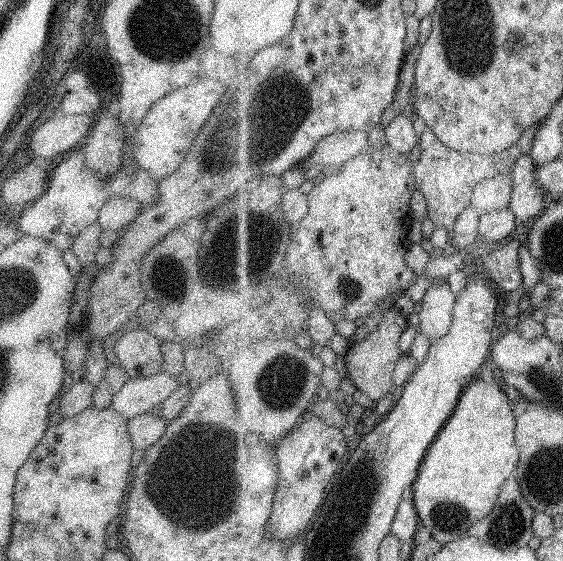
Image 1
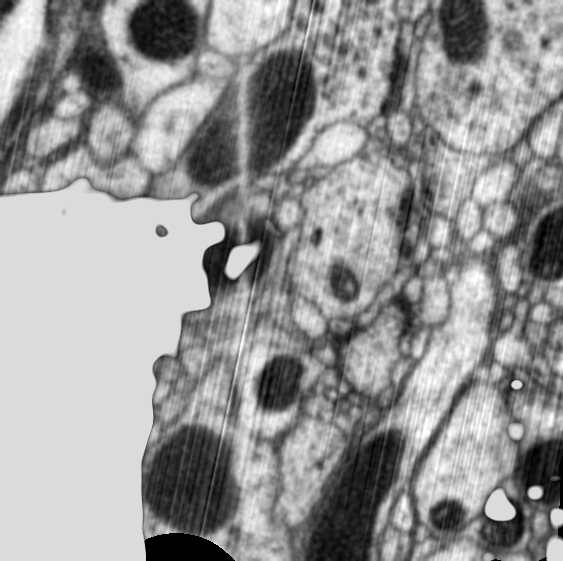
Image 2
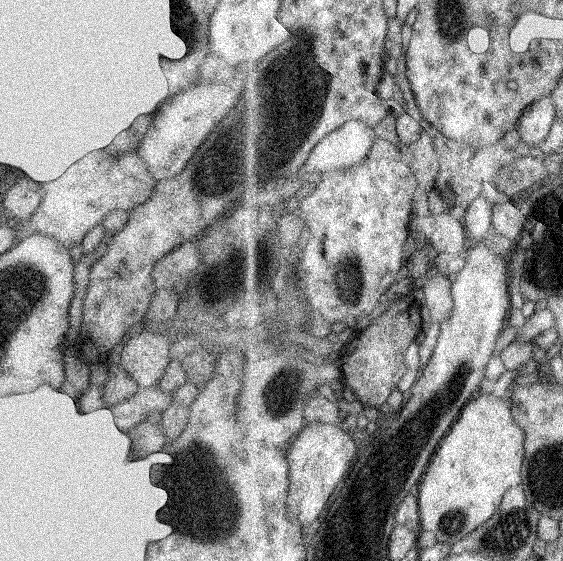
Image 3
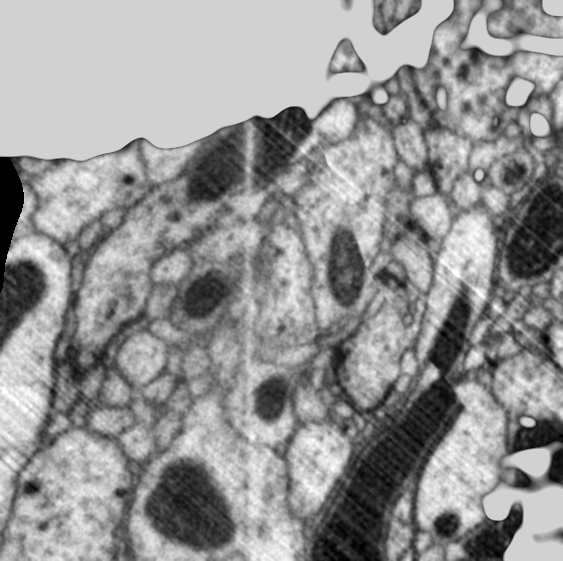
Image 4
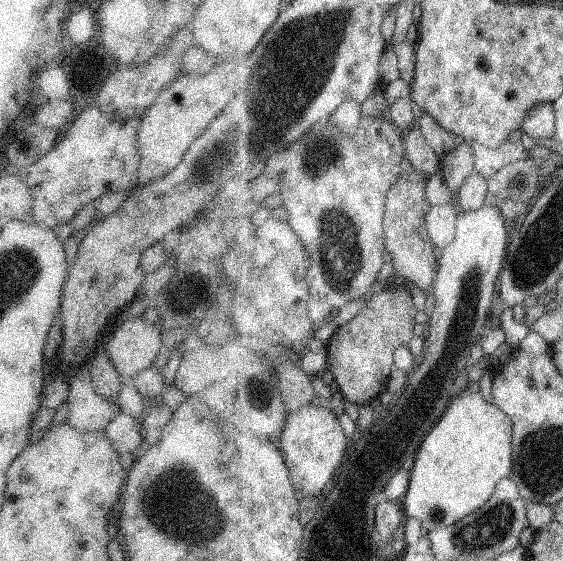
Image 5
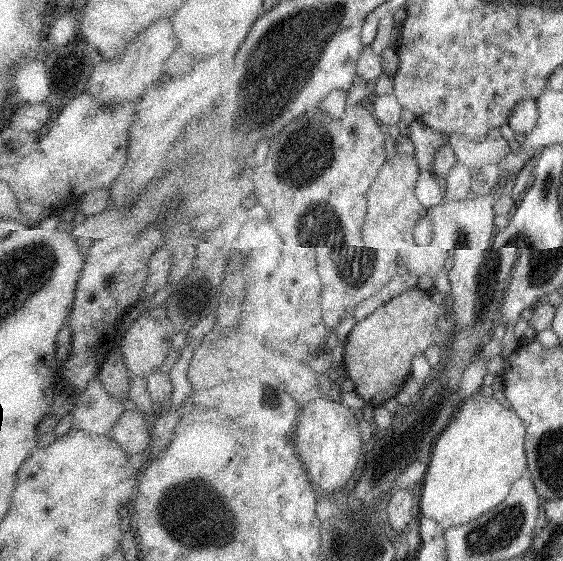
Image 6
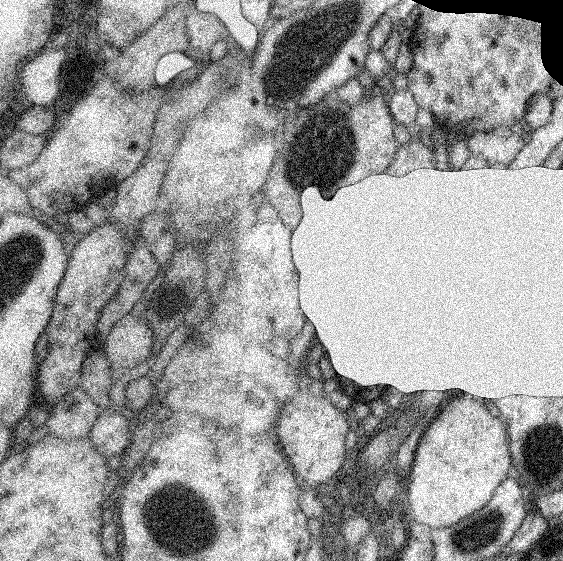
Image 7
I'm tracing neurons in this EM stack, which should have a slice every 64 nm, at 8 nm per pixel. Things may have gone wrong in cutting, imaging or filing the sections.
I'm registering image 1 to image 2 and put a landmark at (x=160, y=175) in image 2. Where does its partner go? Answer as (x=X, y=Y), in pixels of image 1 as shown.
(x=160, y=175)

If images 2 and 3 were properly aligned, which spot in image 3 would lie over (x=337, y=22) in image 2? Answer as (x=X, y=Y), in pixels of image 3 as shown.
(x=329, y=15)

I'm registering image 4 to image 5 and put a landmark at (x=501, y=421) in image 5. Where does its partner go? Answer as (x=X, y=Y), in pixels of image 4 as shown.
(x=495, y=411)

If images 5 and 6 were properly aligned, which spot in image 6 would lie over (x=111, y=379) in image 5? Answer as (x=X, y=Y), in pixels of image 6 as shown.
(x=126, y=379)

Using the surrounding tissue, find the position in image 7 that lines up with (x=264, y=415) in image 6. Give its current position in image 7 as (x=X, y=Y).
(x=249, y=415)

